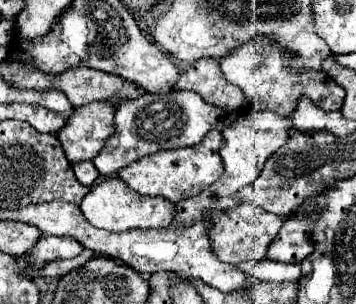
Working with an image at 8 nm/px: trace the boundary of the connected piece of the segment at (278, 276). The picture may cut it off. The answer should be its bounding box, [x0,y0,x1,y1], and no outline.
[238,258,300,282]

